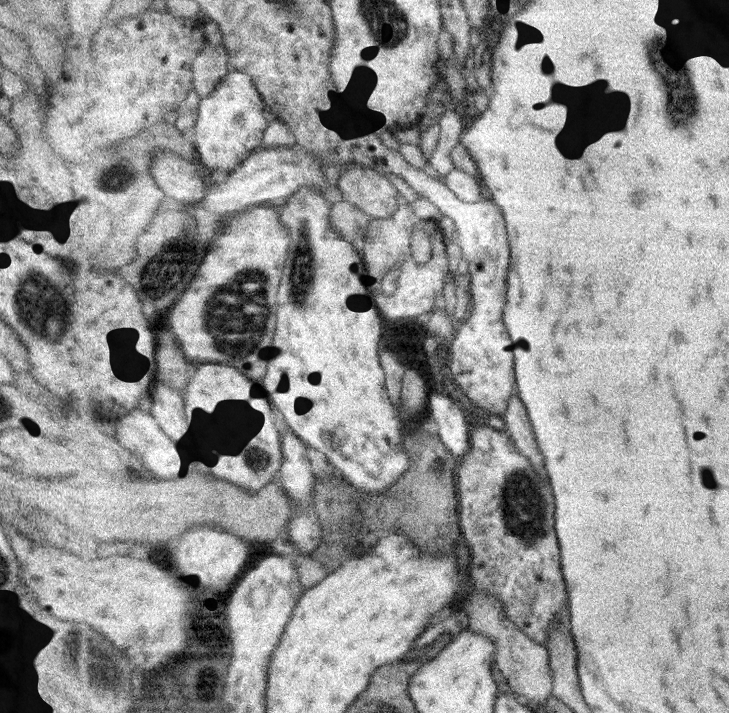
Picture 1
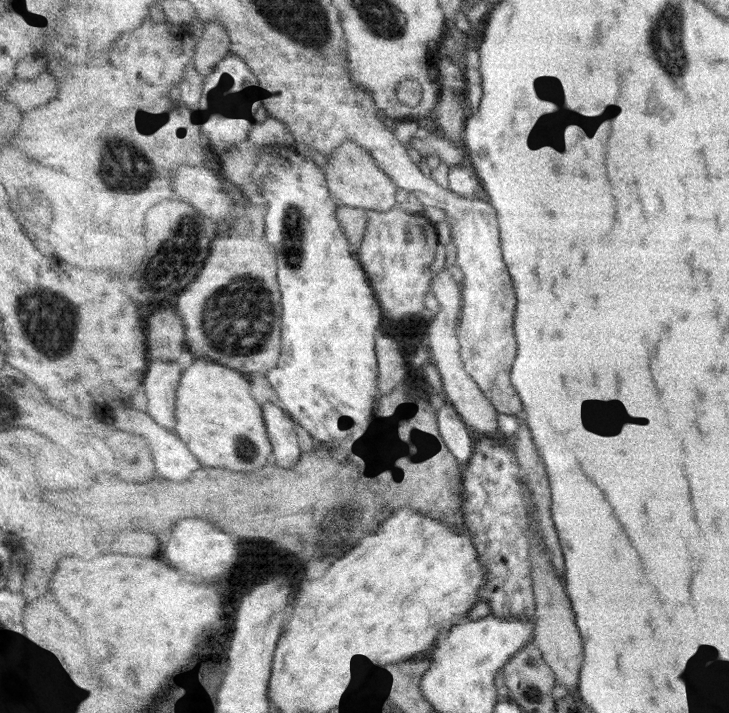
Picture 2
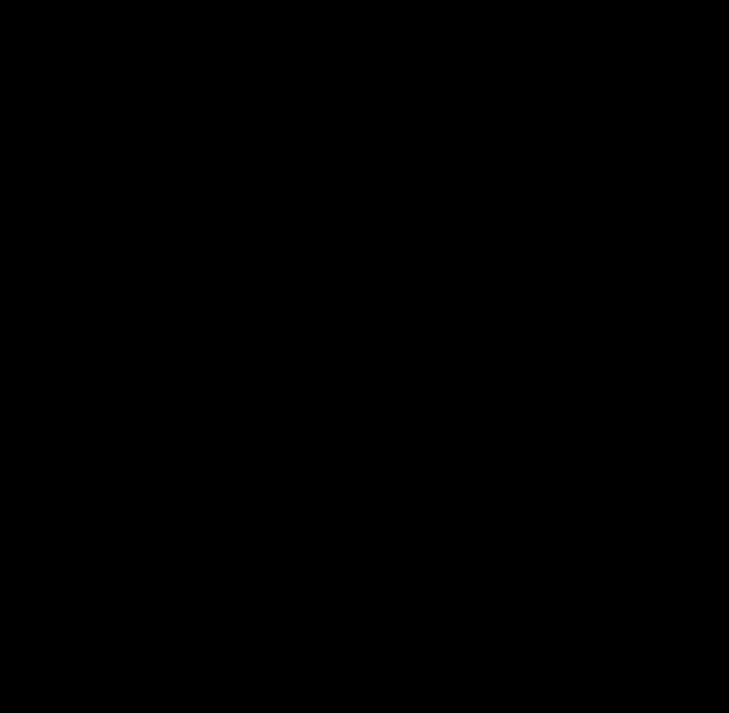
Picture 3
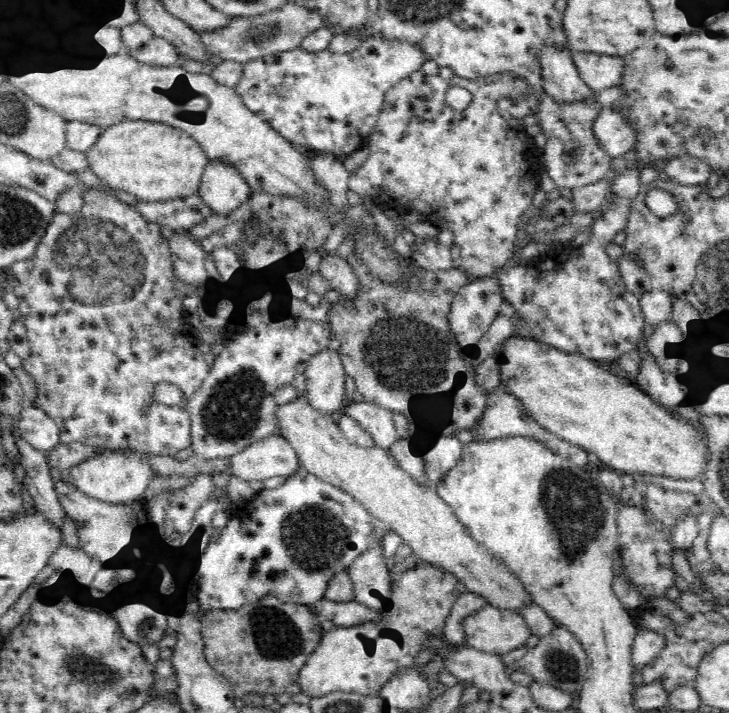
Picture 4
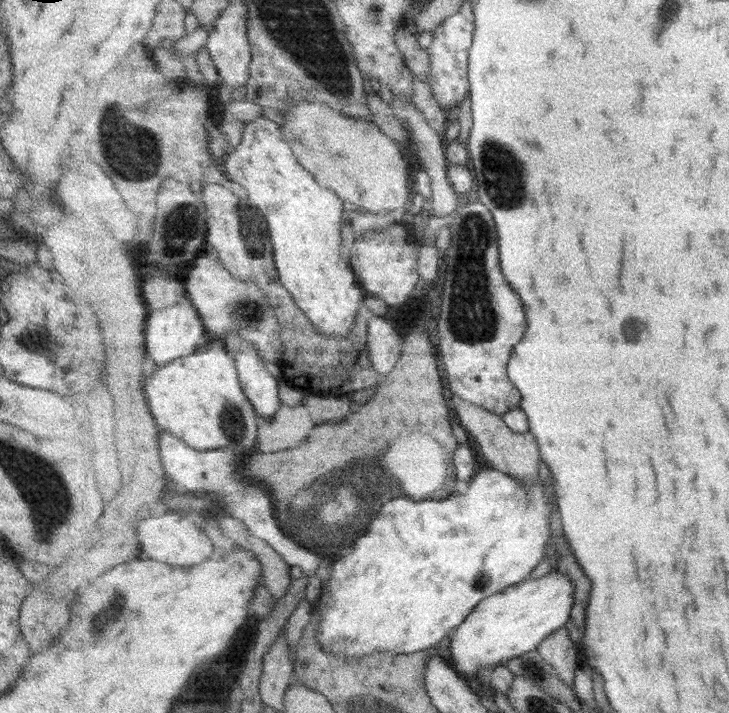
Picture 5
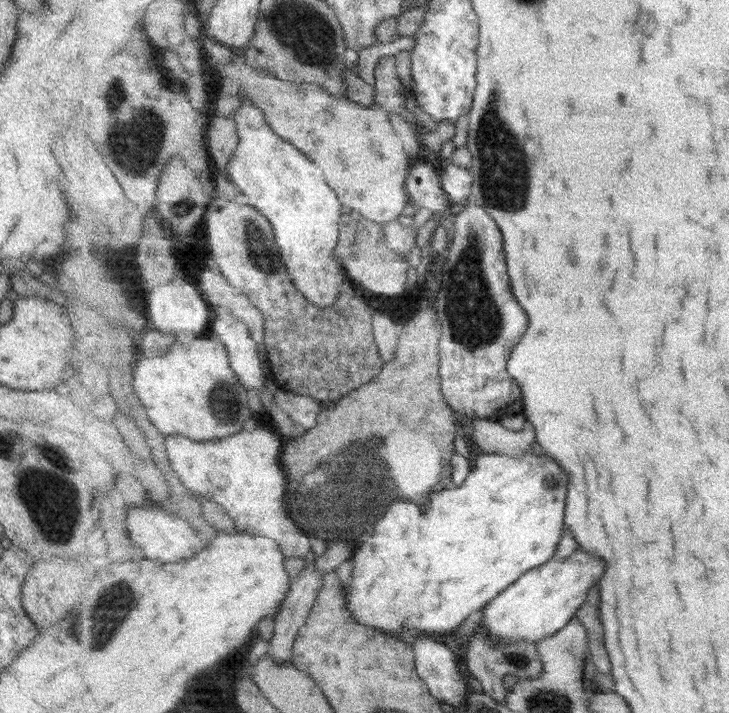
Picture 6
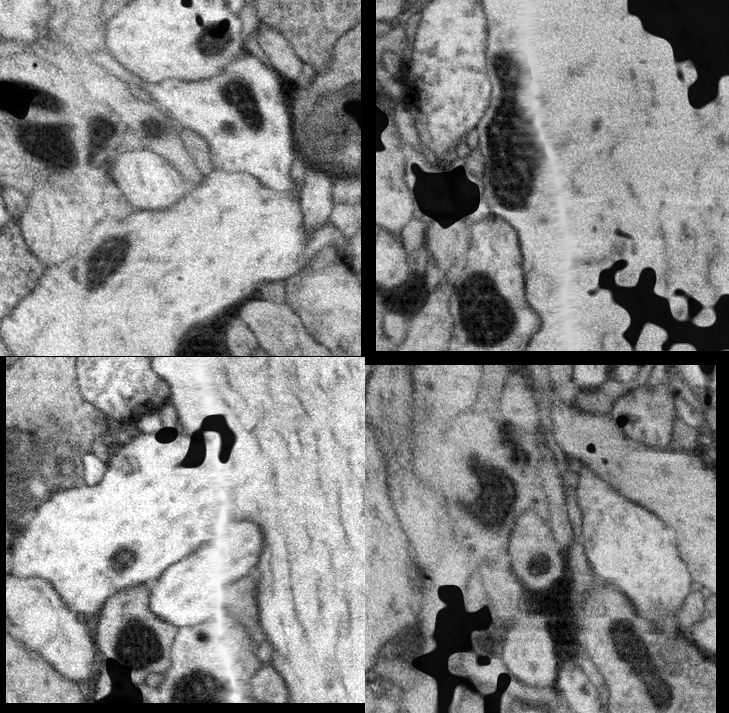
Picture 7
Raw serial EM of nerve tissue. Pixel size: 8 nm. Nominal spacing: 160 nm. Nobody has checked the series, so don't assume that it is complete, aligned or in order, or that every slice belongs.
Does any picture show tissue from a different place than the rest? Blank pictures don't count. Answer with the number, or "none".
4

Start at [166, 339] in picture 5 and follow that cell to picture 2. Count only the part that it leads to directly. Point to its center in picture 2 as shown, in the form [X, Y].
[161, 384]

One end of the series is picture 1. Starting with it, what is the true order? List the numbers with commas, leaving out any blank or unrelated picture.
1, 2, 5, 6, 7

